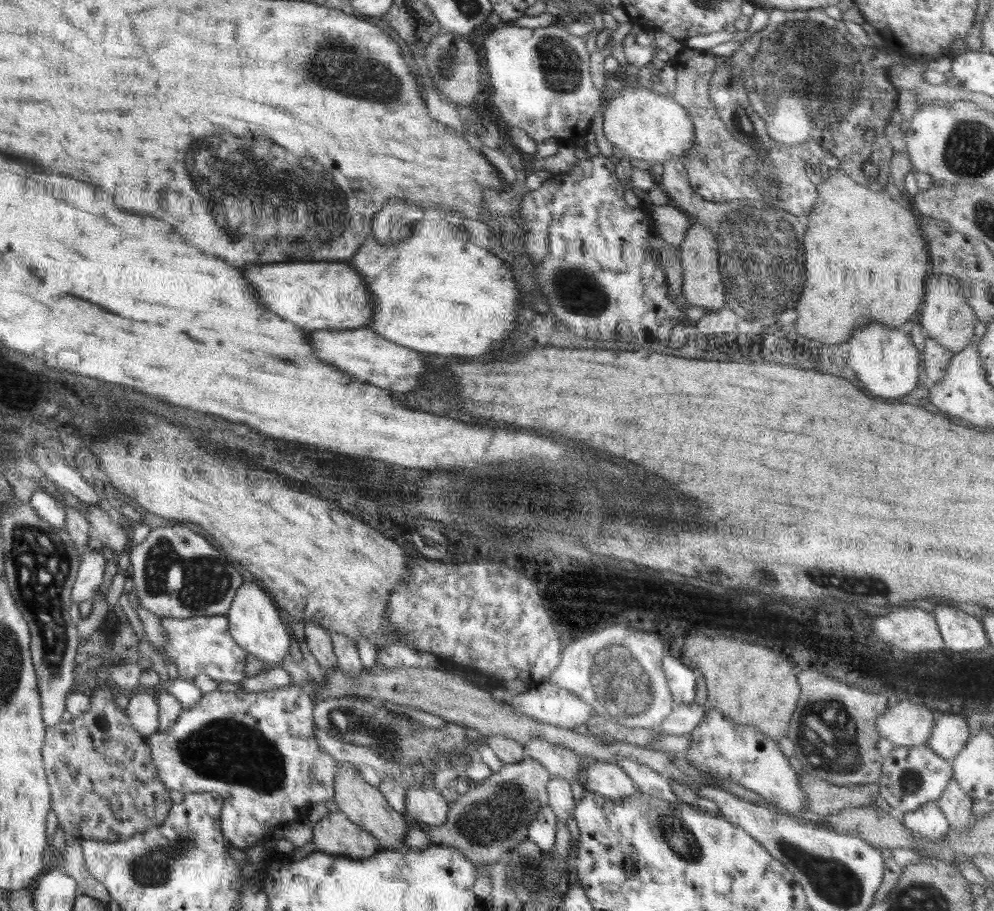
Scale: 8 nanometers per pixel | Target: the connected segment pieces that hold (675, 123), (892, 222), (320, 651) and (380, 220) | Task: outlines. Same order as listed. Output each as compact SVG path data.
M625 85L608 103L603 114L604 136L619 148L626 158L637 158L663 164L668 159L680 159L693 147L692 117L667 93L658 93L643 86Z
M840 170L831 171L830 176L824 179L817 186L817 199L814 203L814 210L811 210L810 222L808 222L806 236L803 238L803 245L805 248L805 264L806 264L806 284L801 294L802 300L798 304L798 320L796 320L796 328L798 334L806 336L806 338L814 338L818 342L824 344L838 344L838 342L847 342L849 336L858 328L868 323L884 323L886 326L892 328L903 328L907 323L915 321L920 306L925 295L925 280L929 272L929 258L927 254L927 242L923 237L922 230L918 226L918 214L911 209L911 205L905 199L901 201L894 201L892 196L885 190L875 191L862 185L861 182L852 180L846 173Z
M306 621L304 622L304 636L312 656L316 658L324 672L338 668L330 632L316 621Z
M404 200L386 202L373 218L373 237L380 244L398 244L414 232L416 222L422 221L422 208Z

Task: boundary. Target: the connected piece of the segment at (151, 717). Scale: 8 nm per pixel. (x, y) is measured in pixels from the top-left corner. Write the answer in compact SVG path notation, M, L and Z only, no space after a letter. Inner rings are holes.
M148 692L135 694L129 698L128 708L126 708L128 719L132 726L146 737L158 732L159 709L157 697Z

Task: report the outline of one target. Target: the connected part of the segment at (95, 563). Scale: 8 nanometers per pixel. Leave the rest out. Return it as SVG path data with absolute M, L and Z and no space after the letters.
M92 549L84 550L82 564L79 566L78 579L72 590L72 603L79 605L80 602L90 600L99 590L102 578L104 578L104 564L106 564L104 552L106 550L100 552Z

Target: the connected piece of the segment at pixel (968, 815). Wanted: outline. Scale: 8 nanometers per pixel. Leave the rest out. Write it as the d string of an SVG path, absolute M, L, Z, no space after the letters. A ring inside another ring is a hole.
M954 778L948 781L945 791L937 800L937 805L946 815L949 828L952 830L965 831L978 820L972 814L972 798L958 786Z

